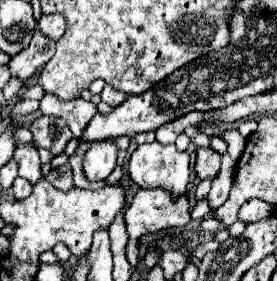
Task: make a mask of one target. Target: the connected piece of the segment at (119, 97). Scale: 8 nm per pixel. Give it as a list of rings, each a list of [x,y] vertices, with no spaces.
[[[106,85],[106,87],[102,89],[102,101],[104,101],[104,103],[108,103],[110,107],[118,107],[124,99],[126,99],[126,95],[124,95],[122,91],[114,89],[112,85]]]

